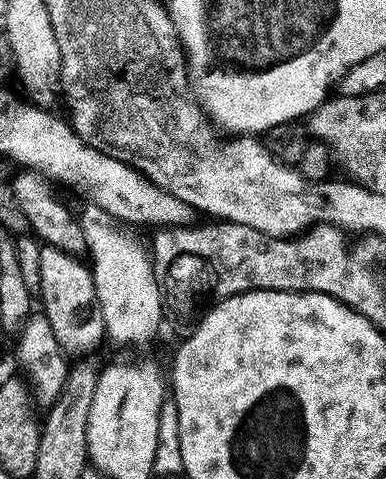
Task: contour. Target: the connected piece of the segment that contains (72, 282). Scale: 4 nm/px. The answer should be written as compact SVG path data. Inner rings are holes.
M46 245L42 249L40 275L42 290L39 302L45 305L43 316L55 332L61 349L73 360L88 359L101 344L105 344L106 330L101 309L97 303L96 284L92 269L81 263L82 259L75 254L68 254L58 246Z

